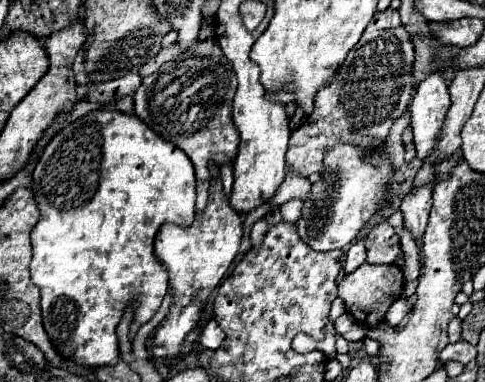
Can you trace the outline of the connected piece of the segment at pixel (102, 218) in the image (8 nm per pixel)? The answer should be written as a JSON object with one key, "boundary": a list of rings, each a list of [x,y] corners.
{"boundary":[[[100,108],[94,110],[70,124],[66,124],[44,148],[44,152],[40,154],[34,170],[32,170],[32,184],[30,190],[34,192],[34,200],[38,204],[40,210],[40,220],[38,224],[32,228],[32,262],[30,262],[30,274],[32,274],[32,282],[40,288],[42,294],[42,316],[44,316],[44,330],[48,332],[48,338],[54,342],[54,346],[60,350],[60,354],[64,358],[70,358],[78,364],[84,366],[108,366],[110,362],[118,362],[118,338],[116,338],[116,326],[124,314],[124,306],[133,304],[135,306],[135,317],[131,325],[131,338],[134,339],[138,328],[145,324],[156,314],[166,292],[168,292],[168,278],[166,278],[166,270],[162,270],[160,262],[156,262],[154,258],[154,238],[160,230],[162,224],[176,224],[176,226],[184,226],[188,228],[194,222],[196,216],[196,208],[194,208],[194,200],[196,200],[196,178],[194,178],[194,168],[190,158],[186,158],[186,154],[182,154],[182,150],[176,150],[174,144],[162,140],[158,134],[154,134],[154,130],[150,130],[150,126],[146,126],[142,120],[138,120],[134,114],[124,114],[118,110],[110,110],[110,108]]]}

